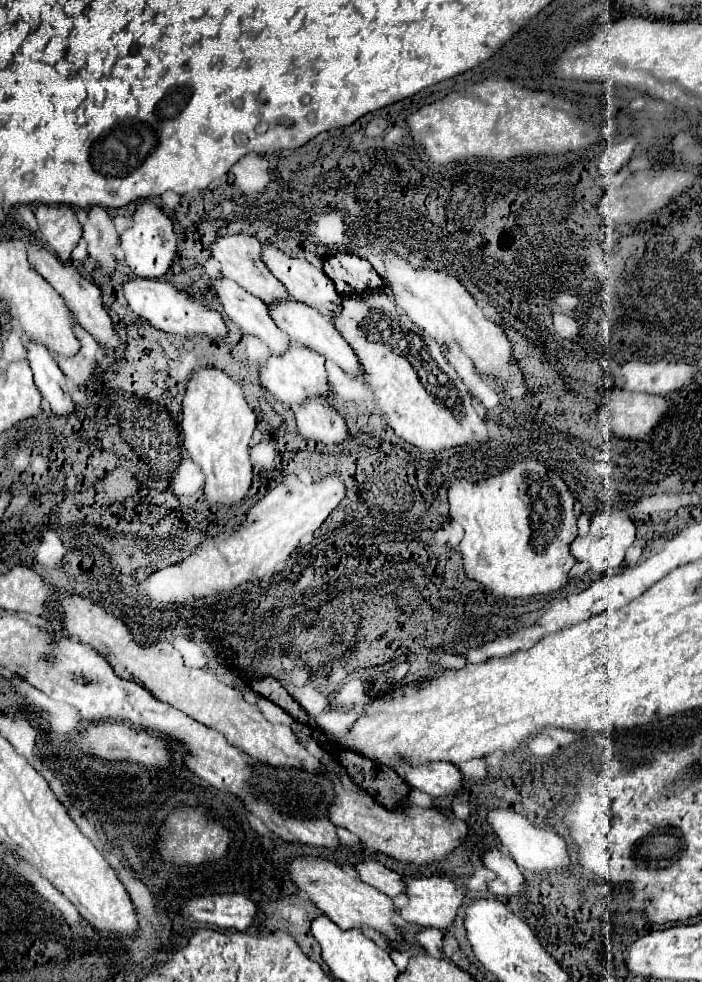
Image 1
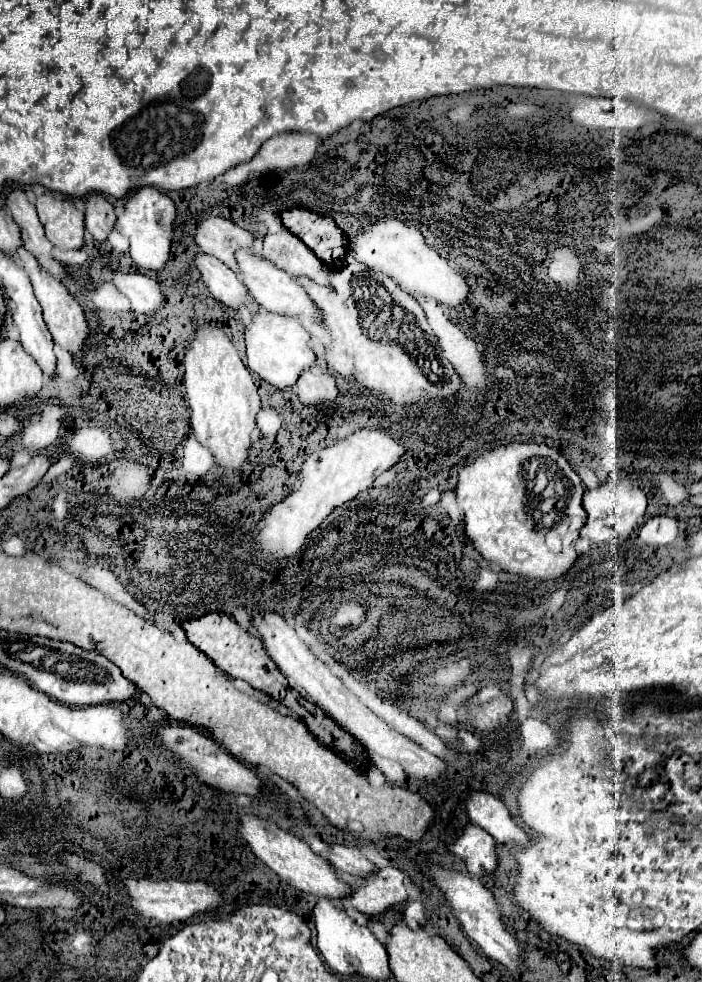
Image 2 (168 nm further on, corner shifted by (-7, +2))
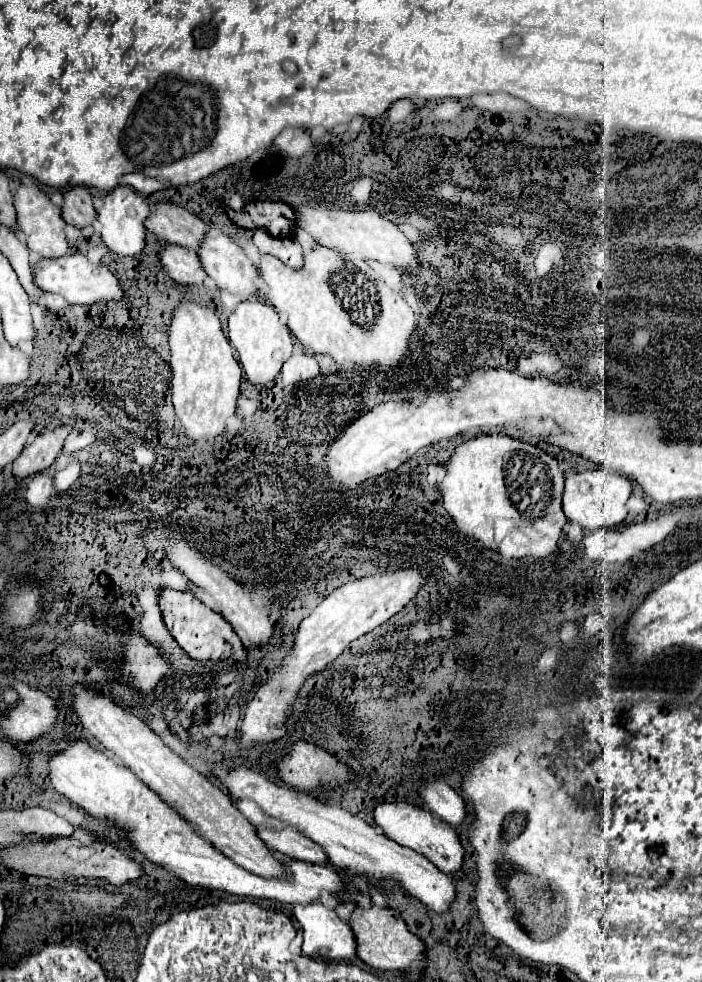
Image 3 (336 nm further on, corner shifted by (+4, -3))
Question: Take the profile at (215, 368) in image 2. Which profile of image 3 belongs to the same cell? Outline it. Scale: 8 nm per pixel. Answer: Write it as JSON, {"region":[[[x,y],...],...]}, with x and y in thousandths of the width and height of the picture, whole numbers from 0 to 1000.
{"region":[[[256,308],[245,320],[239,348],[245,360],[245,409],[268,446],[285,448],[291,442],[316,442],[322,438],[322,426],[336,418],[345,375],[333,365],[333,356],[316,338],[308,318],[279,308]]]}

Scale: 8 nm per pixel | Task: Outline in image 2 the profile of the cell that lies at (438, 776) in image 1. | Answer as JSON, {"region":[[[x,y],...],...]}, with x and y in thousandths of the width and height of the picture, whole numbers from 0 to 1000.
{"region":[[[372,622],[363,626],[360,636],[372,645],[372,651],[375,651],[375,657],[380,659],[383,669],[395,675],[395,679],[409,689],[409,693],[415,698],[420,698],[420,702],[429,704],[443,716],[454,718],[474,734],[480,734],[491,744],[497,744],[526,765],[543,769],[543,771],[551,771],[557,775],[566,775],[583,791],[591,791],[597,795],[623,795],[637,785],[637,777],[631,773],[623,773],[620,769],[614,769],[611,765],[597,761],[583,751],[557,742],[548,734],[543,734],[534,726],[528,726],[503,706],[497,706],[494,700],[486,693],[480,693],[480,689],[463,679],[463,675],[454,673],[437,661],[437,657],[423,649],[420,641],[400,626],[395,626],[389,622]]]}

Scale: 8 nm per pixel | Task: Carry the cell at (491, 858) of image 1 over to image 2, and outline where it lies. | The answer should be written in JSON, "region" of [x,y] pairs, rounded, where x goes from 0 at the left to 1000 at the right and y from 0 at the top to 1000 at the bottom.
{"region":[[[665,840],[662,846],[637,858],[642,869],[654,871],[665,879],[665,887],[677,893],[699,891],[711,883],[711,873],[705,867],[705,854],[685,842]]]}

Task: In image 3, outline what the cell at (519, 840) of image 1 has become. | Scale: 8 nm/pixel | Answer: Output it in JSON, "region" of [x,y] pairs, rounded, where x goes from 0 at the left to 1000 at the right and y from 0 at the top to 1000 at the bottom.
{"region":[[[630,794],[610,796],[601,802],[595,802],[595,809],[598,809],[604,821],[618,831],[624,831],[627,835],[632,835],[635,839],[652,843],[661,837],[661,831],[664,831],[661,815],[635,796],[630,796]]]}

